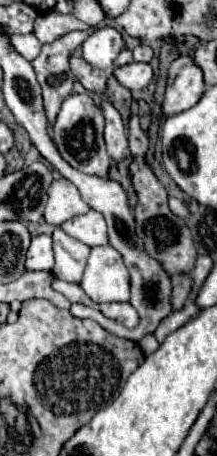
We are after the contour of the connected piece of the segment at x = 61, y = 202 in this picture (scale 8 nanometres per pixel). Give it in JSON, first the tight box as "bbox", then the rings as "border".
{"bbox":[44,179,90,225],"border":[[[58,179],[48,189],[48,205],[44,211],[44,219],[52,225],[62,225],[68,219],[88,213],[90,207],[80,197],[78,187],[68,179]]]}

